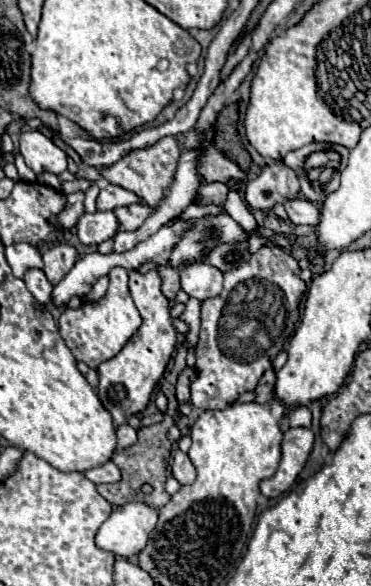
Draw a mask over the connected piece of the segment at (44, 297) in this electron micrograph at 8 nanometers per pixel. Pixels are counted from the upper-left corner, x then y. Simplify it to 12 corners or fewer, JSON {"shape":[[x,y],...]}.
{"shape":[[30,269],[24,277],[28,291],[40,303],[52,299],[52,283],[44,271]]}

